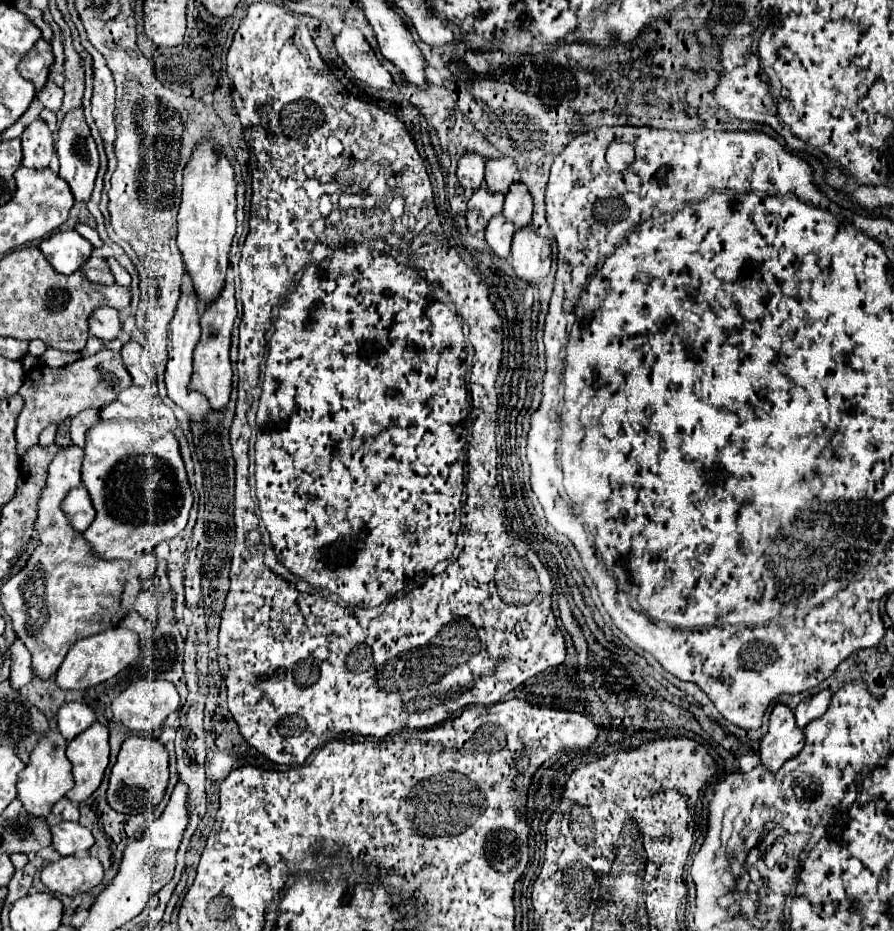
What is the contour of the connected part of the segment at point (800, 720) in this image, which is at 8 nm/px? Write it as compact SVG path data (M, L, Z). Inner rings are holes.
M826 689L826 691L816 693L814 697L810 697L810 699L802 701L802 703L796 707L796 711L794 711L798 729L804 729L810 721L814 721L814 719L822 717L822 715L826 713L828 705L830 705L830 697L832 697L832 693Z

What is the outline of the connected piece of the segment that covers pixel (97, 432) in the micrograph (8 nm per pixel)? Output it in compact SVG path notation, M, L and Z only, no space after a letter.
M98 421L86 433L84 445L84 463L82 463L82 483L88 489L96 519L86 529L84 539L88 541L92 553L96 557L110 559L128 559L134 561L146 553L150 553L158 539L168 541L176 537L188 523L188 511L192 507L192 491L186 479L184 463L178 451L178 439L174 433L158 427L148 421Z

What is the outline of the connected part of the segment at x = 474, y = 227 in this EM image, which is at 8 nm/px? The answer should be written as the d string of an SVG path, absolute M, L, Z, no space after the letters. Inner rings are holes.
M480 187L478 191L474 191L474 195L470 197L468 201L468 213L466 213L466 225L468 225L468 231L472 235L482 235L488 227L488 221L496 215L496 213L502 213L502 205L504 205L504 195L502 193L488 193L486 187Z

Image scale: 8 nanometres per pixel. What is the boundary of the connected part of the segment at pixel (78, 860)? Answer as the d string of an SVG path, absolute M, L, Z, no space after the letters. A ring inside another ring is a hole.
M84 855L84 857L62 857L56 863L48 863L42 869L42 883L52 893L62 895L80 895L96 885L102 883L104 867L96 857Z

